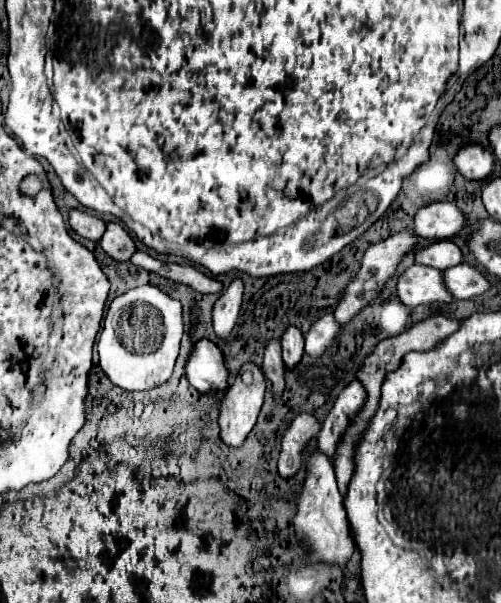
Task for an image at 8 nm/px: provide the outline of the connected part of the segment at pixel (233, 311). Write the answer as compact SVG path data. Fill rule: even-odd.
M235 277L229 287L221 293L221 297L213 305L213 329L219 337L227 337L239 317L241 309L241 295L243 295L243 281Z

